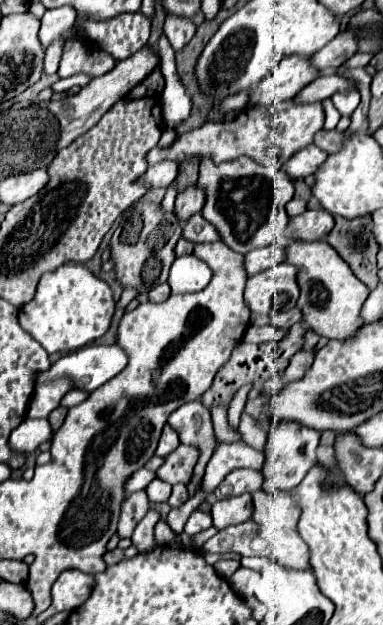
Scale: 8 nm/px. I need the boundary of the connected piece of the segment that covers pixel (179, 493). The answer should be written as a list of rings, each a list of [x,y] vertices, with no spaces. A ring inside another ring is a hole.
[[[182,483],[174,485],[172,495],[170,495],[170,499],[168,499],[168,505],[170,505],[172,509],[176,509],[176,507],[184,505],[186,501],[188,501],[188,489],[186,489],[186,485],[182,485]]]

